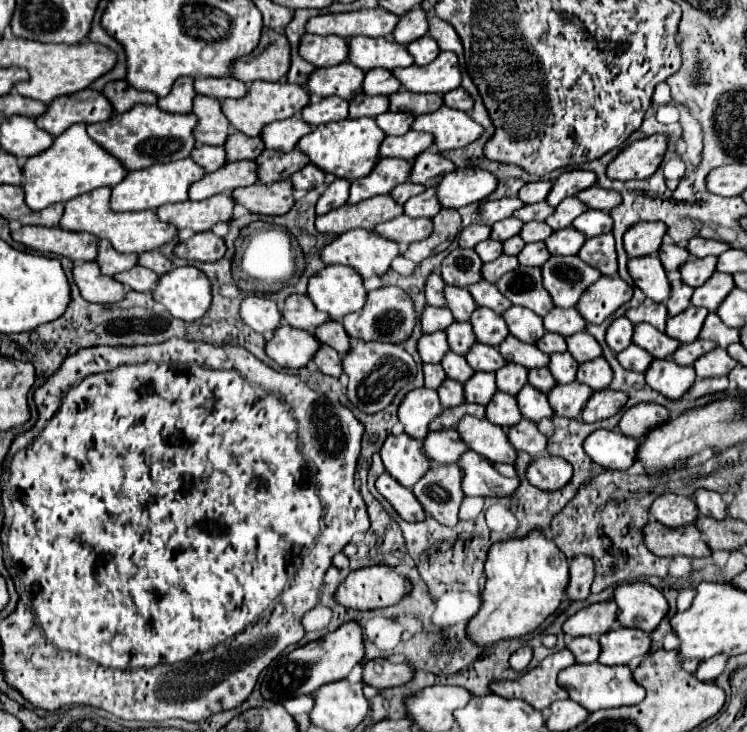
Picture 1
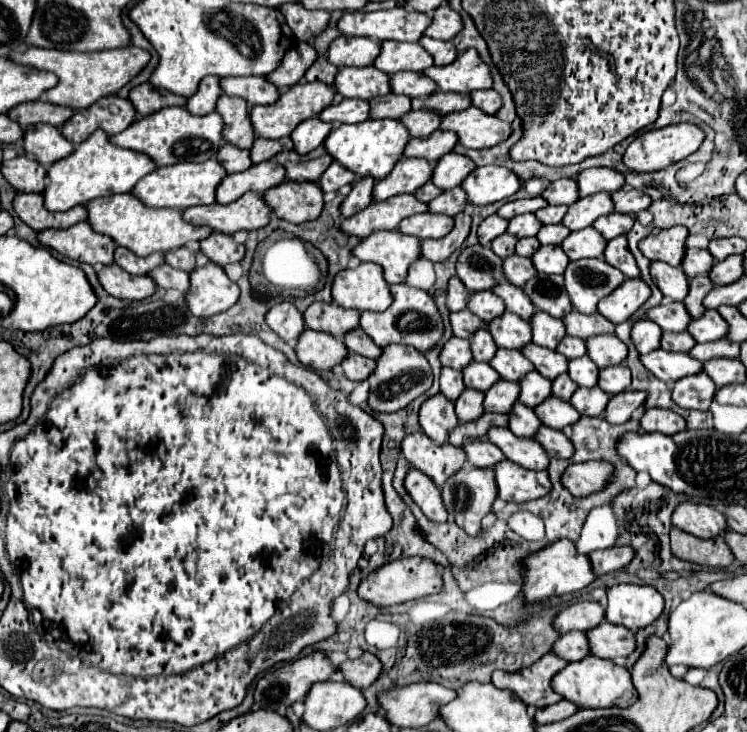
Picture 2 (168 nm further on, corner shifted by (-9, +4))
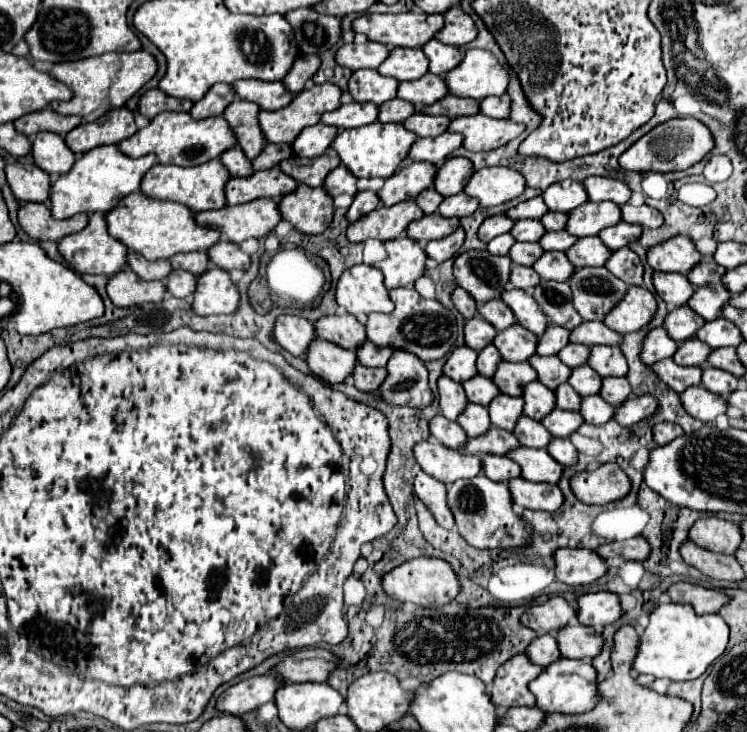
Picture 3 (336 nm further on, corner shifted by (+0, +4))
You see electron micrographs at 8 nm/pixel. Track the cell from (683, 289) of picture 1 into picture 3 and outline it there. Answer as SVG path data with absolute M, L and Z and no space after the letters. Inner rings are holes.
M709 284L709 288L697 288L693 300L689 300L689 308L703 316L707 322L721 316L723 306L727 306L731 292L723 284Z

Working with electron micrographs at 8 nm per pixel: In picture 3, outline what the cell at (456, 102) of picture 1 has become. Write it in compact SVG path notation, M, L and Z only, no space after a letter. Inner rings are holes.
M509 94L503 96L489 96L481 102L481 112L489 118L509 118L511 112L511 98Z

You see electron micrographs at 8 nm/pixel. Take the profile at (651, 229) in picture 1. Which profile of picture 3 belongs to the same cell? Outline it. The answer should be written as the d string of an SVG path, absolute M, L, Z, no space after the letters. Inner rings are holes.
M675 236L665 244L653 246L653 250L649 250L647 254L647 260L657 272L687 274L693 266L697 266L703 260L703 254L695 248L691 238Z

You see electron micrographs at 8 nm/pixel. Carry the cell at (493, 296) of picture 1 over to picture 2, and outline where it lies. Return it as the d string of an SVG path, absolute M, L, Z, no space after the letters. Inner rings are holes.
M500 282L500 284L496 284L492 288L492 292L504 300L504 306L506 306L508 312L514 312L524 320L528 320L532 316L534 306L532 306L530 298L524 296L522 288L518 288L518 286L510 284L510 282Z

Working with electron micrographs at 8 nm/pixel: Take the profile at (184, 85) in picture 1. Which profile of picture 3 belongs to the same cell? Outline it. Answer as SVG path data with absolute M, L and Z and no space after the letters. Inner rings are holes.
M215 84L203 100L195 102L195 106L191 108L191 116L193 118L211 118L211 116L221 116L225 112L225 108L237 98L235 90L231 84Z

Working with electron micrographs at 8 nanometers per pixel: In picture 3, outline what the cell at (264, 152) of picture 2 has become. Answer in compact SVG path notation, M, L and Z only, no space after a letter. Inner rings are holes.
M267 144L265 150L261 152L261 156L257 156L253 160L253 168L255 170L269 170L269 168L279 166L279 162L283 162L291 156L293 156L291 144Z

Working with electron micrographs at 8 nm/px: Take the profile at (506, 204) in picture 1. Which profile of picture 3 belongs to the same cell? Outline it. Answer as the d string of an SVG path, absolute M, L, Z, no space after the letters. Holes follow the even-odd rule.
M537 196L537 198L531 198L527 202L521 202L517 206L513 206L507 214L513 218L513 220L525 220L525 218L533 218L533 220L541 220L541 216L545 216L549 212L549 208L545 206L543 198Z

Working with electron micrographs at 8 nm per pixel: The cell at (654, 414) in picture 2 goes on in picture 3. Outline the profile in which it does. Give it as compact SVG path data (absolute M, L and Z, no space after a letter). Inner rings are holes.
M661 422L661 424L657 424L657 426L653 428L653 438L655 438L655 442L657 442L659 446L665 446L665 444L669 444L671 440L675 440L675 438L679 438L679 436L683 436L681 426L671 424L671 422Z

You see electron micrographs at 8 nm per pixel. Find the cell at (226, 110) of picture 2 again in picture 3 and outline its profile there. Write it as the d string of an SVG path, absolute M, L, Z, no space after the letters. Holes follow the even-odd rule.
M237 98L223 114L223 118L229 122L233 132L237 134L239 146L243 148L243 152L249 160L257 158L267 144L267 140L261 132L259 120L257 120L259 112L261 112L261 108L255 102Z

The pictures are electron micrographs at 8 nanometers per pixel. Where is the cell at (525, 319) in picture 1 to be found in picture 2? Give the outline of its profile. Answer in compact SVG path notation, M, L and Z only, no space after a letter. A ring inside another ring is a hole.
M536 310L532 314L530 326L532 326L532 342L550 350L554 350L558 346L558 340L562 340L562 336L566 334L562 320L552 318L542 310Z

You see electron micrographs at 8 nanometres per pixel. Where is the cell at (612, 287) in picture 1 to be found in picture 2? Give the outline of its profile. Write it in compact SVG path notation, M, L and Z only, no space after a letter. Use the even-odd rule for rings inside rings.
M626 278L612 294L598 302L598 312L612 324L630 318L650 296L650 288L642 278Z

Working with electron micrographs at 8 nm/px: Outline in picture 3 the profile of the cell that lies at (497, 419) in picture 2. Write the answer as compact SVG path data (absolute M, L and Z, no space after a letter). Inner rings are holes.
M493 426L485 436L469 438L467 444L459 450L465 454L473 454L473 456L487 456L487 454L507 456L511 450L519 446L521 446L519 440L511 432L501 432L497 426Z

